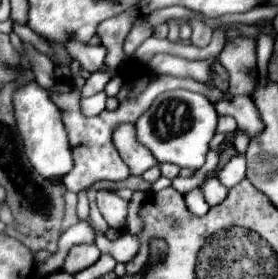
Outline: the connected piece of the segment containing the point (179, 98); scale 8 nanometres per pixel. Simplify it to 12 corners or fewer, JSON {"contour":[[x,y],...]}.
{"contour":[[190,90],[160,94],[136,140],[160,164],[198,170],[218,114]]}

